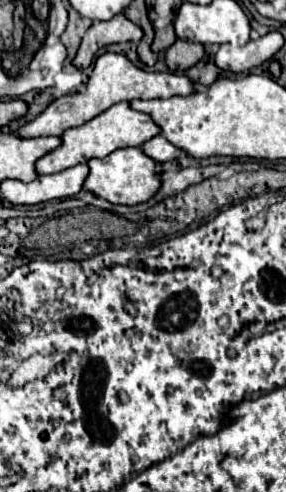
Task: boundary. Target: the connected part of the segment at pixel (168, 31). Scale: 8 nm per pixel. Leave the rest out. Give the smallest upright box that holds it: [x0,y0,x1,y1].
[151,25,176,53]

